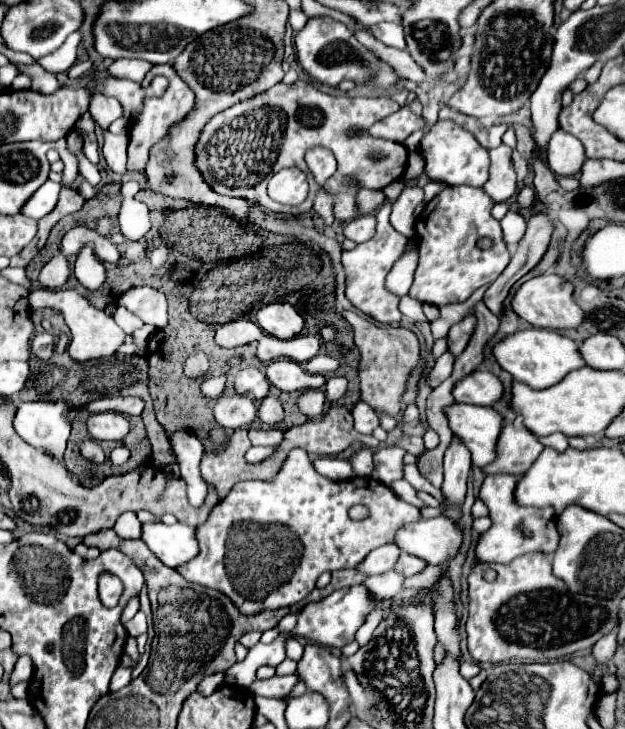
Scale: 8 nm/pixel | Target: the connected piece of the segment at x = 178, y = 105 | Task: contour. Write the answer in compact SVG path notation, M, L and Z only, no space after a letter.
M153 65L153 69L145 75L143 79L143 87L149 85L149 81L155 75L165 75L169 79L169 87L165 91L163 97L145 97L143 99L143 111L131 121L129 127L129 161L127 161L127 171L143 171L147 157L149 157L149 149L167 135L171 123L183 119L187 115L187 111L193 107L193 91L187 87L187 83L177 75L177 71L173 69L173 65Z

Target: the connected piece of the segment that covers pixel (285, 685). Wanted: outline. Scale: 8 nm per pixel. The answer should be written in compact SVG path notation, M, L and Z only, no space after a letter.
M273 675L269 679L255 679L249 689L253 695L281 699L295 687L295 683L297 683L297 675L285 675L285 677Z

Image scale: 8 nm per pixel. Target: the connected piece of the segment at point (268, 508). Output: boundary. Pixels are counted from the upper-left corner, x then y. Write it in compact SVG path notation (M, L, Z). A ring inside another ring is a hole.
M295 447L289 451L275 479L237 483L229 491L229 495L211 509L207 521L195 529L199 555L183 563L183 567L179 567L179 575L183 575L187 581L225 593L245 615L253 615L263 609L289 607L299 603L313 591L315 581L321 573L359 565L369 551L391 543L397 529L417 519L419 509L399 499L383 483L371 477L353 477L347 481L325 479L315 473L307 451ZM353 505L363 505L369 509L365 521L353 521L349 517L349 509Z

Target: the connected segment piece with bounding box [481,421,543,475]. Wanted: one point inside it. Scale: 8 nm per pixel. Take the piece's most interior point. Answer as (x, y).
(517, 448)

